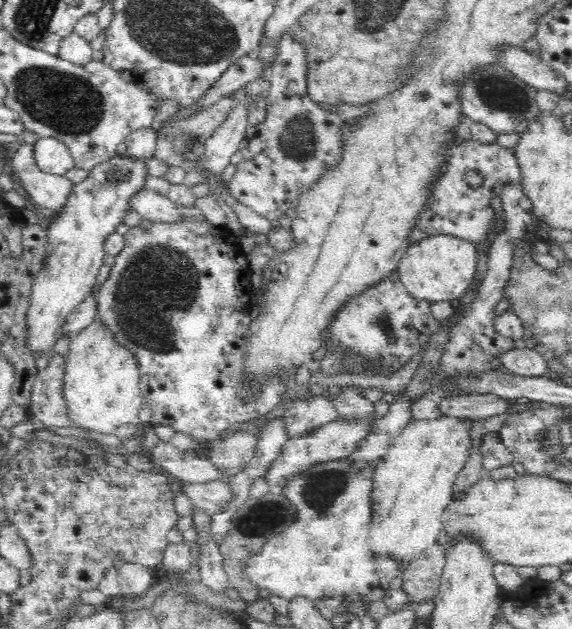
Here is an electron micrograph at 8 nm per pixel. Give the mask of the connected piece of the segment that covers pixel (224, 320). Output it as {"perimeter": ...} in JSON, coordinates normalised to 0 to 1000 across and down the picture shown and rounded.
{"perimeter":[[[323,342],[297,353],[250,348],[226,361],[215,377],[217,391],[201,404],[192,436],[170,461],[170,504],[194,536],[241,574],[245,625],[266,649],[266,672],[295,676],[308,687],[367,706],[406,676],[472,657],[491,641],[500,610],[474,606],[456,630],[423,614],[425,536],[441,509],[435,496],[444,459],[418,378],[395,361]]]}

